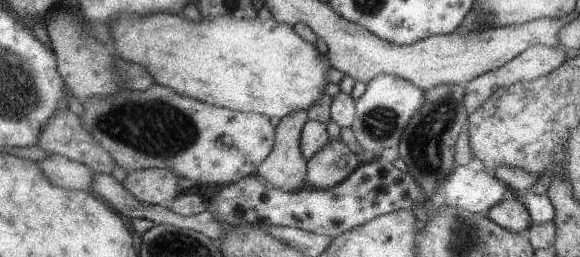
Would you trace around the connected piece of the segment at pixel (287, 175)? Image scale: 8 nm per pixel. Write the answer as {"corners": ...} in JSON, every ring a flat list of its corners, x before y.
{"corners":[[302,109,295,110,294,113,288,113,288,115,279,118,279,122,274,129,272,149,260,161,260,165,254,171,269,187,282,191,296,191,302,185,307,161,302,157,298,139,303,123,306,120,306,111,302,111]]}

